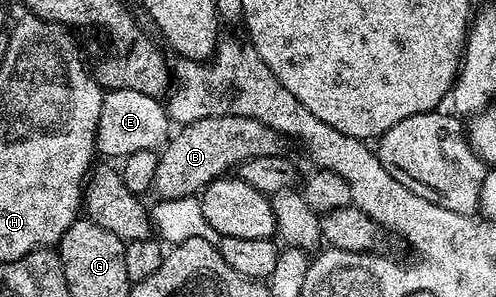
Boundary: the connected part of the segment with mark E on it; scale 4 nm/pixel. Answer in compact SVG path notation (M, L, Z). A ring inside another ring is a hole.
M131 89L108 91L100 110L94 146L96 152L107 159L122 159L131 153L158 150L168 140L169 127L168 110L156 96Z

